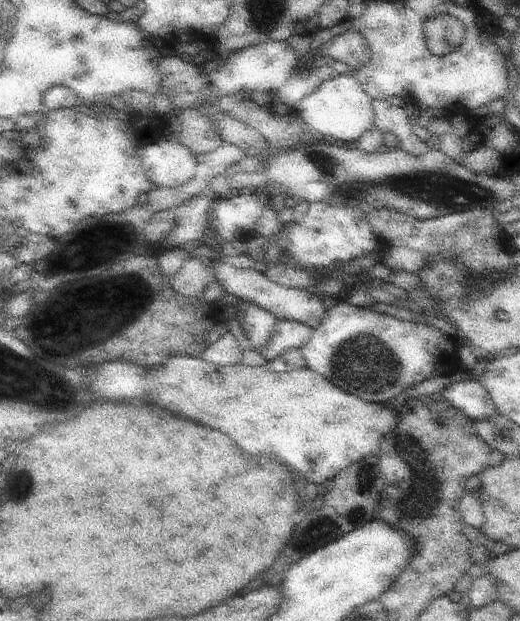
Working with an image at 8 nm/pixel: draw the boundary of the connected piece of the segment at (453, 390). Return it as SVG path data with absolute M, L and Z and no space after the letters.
M480 380L452 383L441 391L441 398L452 403L458 411L466 413L473 421L484 421L498 415L498 409Z

